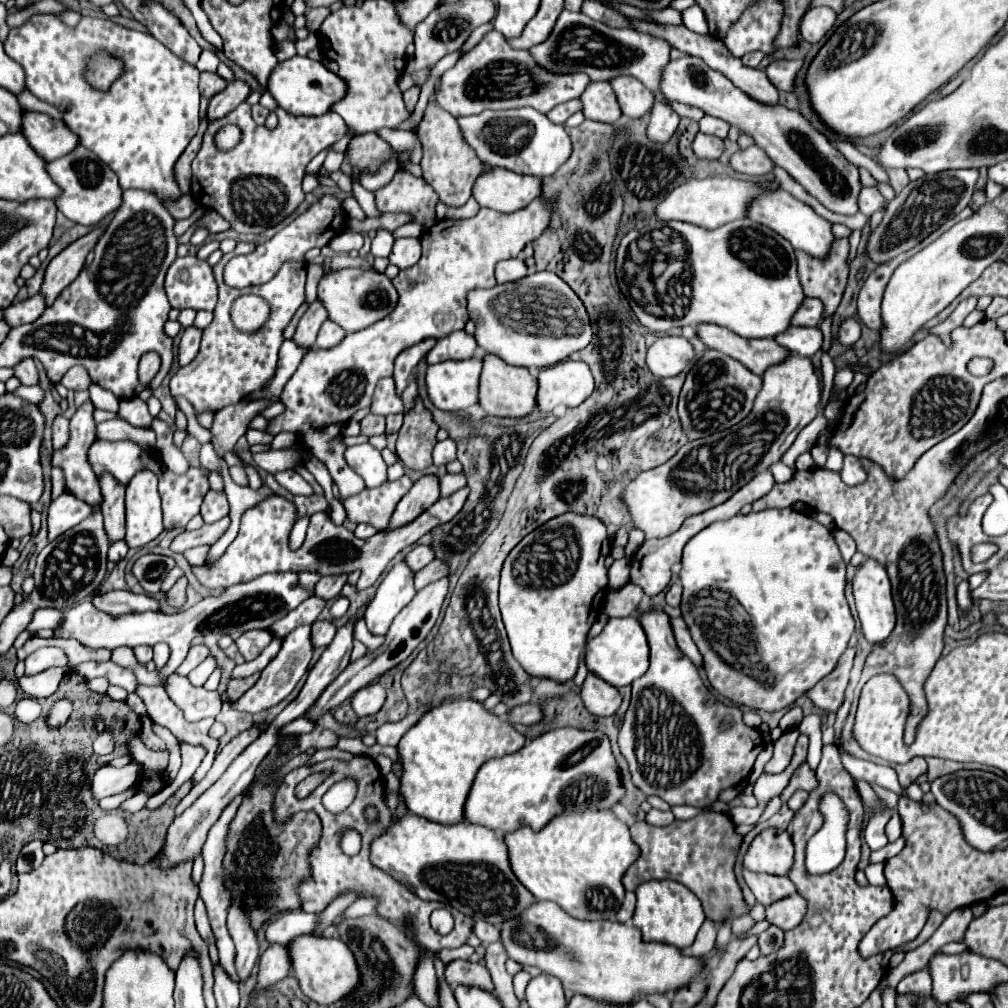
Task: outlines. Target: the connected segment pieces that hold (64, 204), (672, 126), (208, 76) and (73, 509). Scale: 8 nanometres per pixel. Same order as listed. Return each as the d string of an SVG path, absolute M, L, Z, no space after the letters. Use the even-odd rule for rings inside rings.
M78 146L74 152L54 162L48 162L46 170L52 180L62 188L62 196L56 200L58 210L76 224L96 226L108 214L116 212L122 204L122 188L116 180L116 174L104 162L100 162L94 152L88 152L84 146Z
M656 100L650 112L646 134L652 142L666 144L672 138L672 134L676 132L678 122L680 122L680 116L668 104L664 104L662 100Z
M200 72L200 92L206 98L212 98L214 94L222 92L226 88L226 80L218 76L216 72Z
M68 492L60 494L56 500L52 500L48 510L48 538L58 538L62 532L74 528L88 516L92 516L92 508L86 502L76 500Z

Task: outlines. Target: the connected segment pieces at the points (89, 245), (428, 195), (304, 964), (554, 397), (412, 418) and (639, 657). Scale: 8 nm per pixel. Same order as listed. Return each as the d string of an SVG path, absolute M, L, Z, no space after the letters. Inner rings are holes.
M96 228L96 230L88 232L86 236L78 238L68 248L64 248L56 258L50 260L46 274L44 274L42 288L40 288L40 294L44 296L44 302L48 306L52 306L56 296L78 276L88 252L96 246L98 236L102 232L104 232L104 228Z
M400 170L388 186L376 190L374 194L380 212L410 214L424 228L430 228L430 224L436 222L439 198L424 178L416 178Z
M302 934L294 938L290 944L290 958L292 958L292 968L294 976L300 982L302 992L312 998L318 1004L330 1006L336 1000L342 1000L360 984L360 968L356 968L356 958L352 956L352 950L336 938L324 938L324 936L314 936L314 934Z
M564 360L538 372L538 410L550 412L556 406L580 406L594 390L588 364Z
M414 398L414 408L404 414L404 424L398 432L396 452L400 462L406 468L424 470L432 466L432 448L436 446L438 424L432 418L432 412L424 408L422 398Z
M636 616L610 618L604 630L588 642L586 646L586 666L590 672L606 680L608 684L620 688L632 684L638 676L644 676L648 670L648 640Z

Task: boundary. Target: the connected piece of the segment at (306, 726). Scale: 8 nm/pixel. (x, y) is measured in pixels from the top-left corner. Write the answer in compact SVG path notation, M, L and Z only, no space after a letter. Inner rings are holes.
M306 716L294 720L292 724L286 724L280 732L286 734L286 732L294 732L294 734L304 734L304 732L312 732L316 728L316 724L312 724L312 720L308 720Z

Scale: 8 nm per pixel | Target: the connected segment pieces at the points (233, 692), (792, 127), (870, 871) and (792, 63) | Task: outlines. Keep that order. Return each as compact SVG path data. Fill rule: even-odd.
M248 676L248 678L232 678L226 686L226 696L228 700L238 700L246 690L250 690L260 676Z
M694 56L670 60L664 68L660 90L668 100L696 106L708 116L716 116L730 126L736 126L740 132L748 134L774 164L784 168L798 184L806 188L808 194L812 194L830 212L844 216L860 212L858 194L862 190L862 184L858 168L850 164L838 152L838 148L828 142L824 134L814 130L810 122L800 116L800 112L788 110L782 104L760 104L752 100L746 92L740 92L740 88L736 88L724 74L708 68L700 58Z
M868 864L866 868L864 868L864 874L866 874L866 878L868 878L868 882L870 884L874 884L874 886L882 886L882 884L886 884L886 878L884 878L884 864Z
M772 60L766 68L766 76L778 90L790 92L794 76L800 70L800 66L802 60Z

